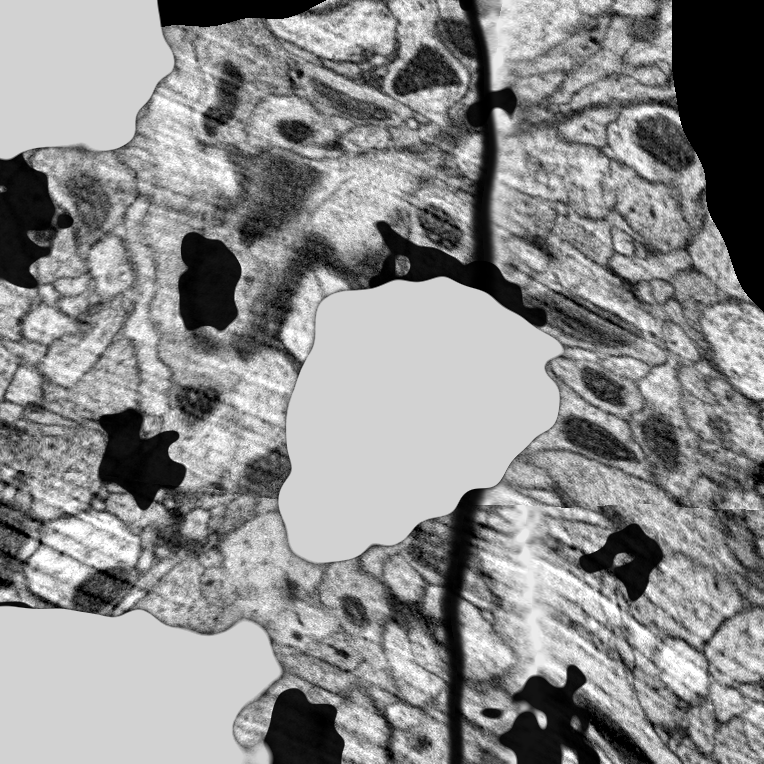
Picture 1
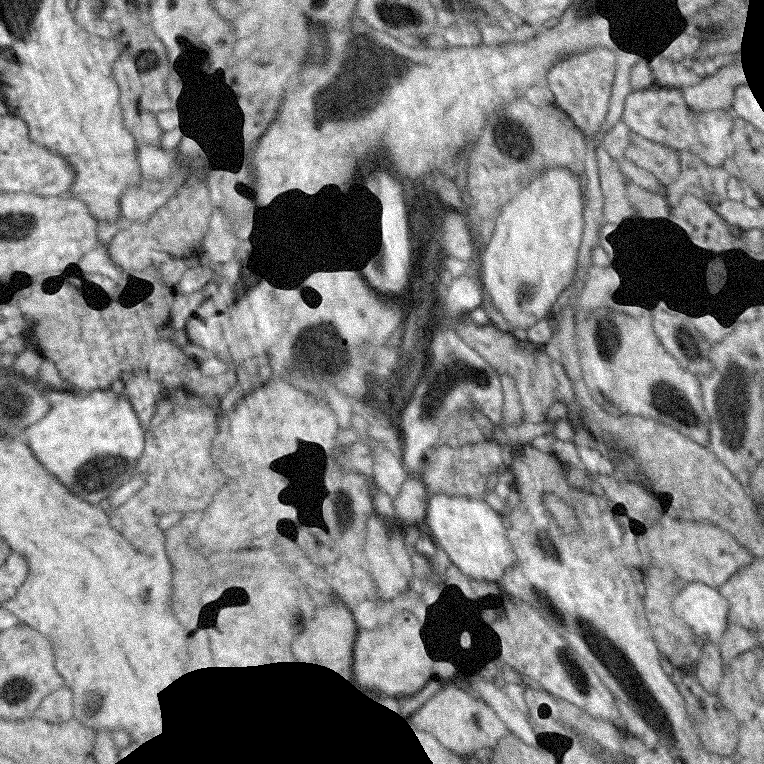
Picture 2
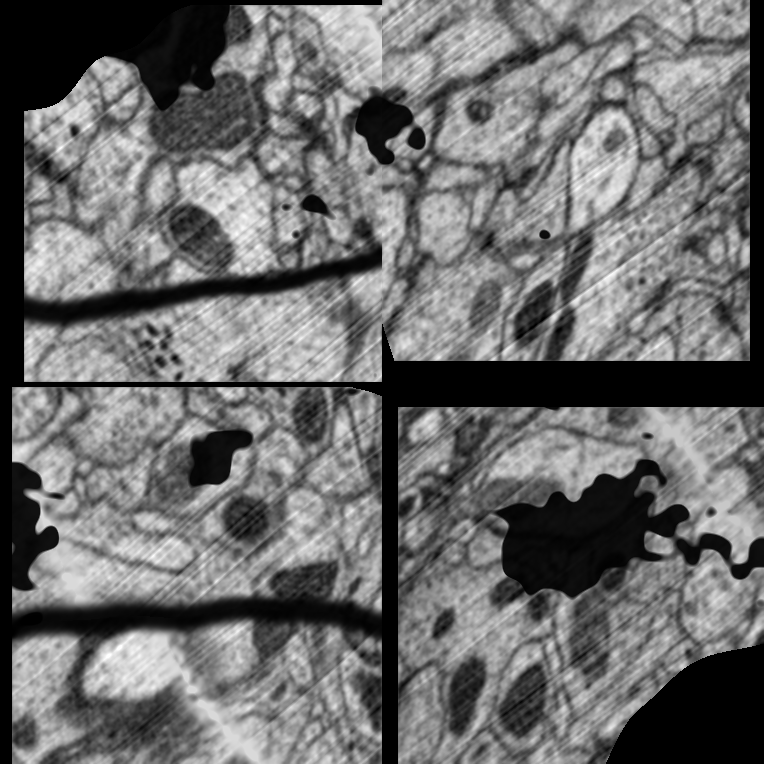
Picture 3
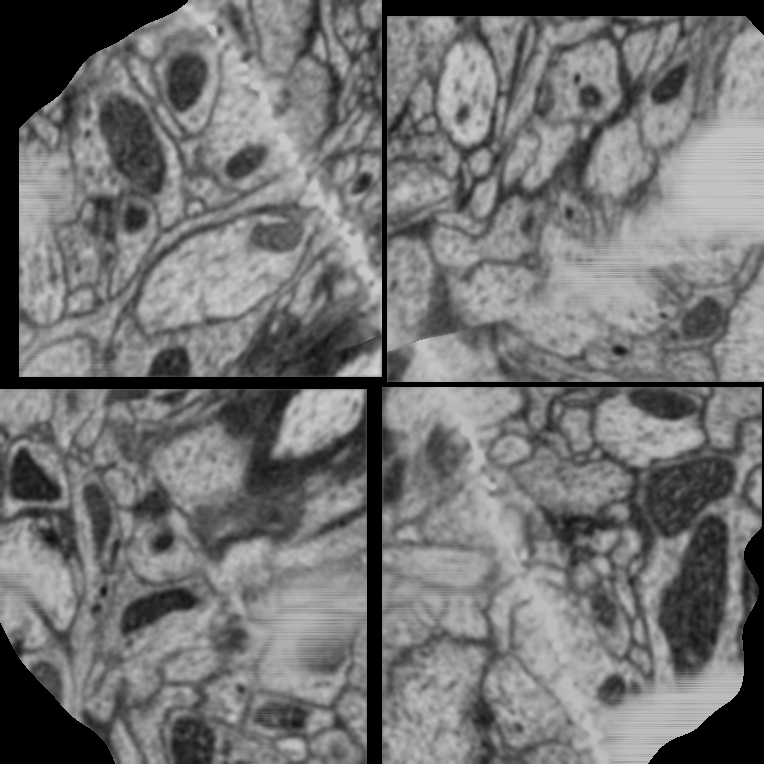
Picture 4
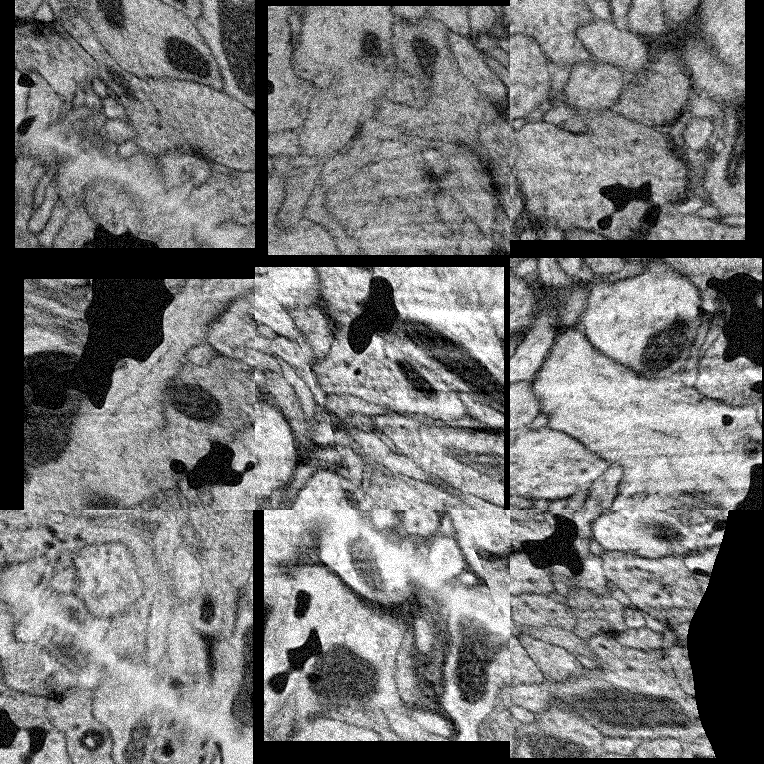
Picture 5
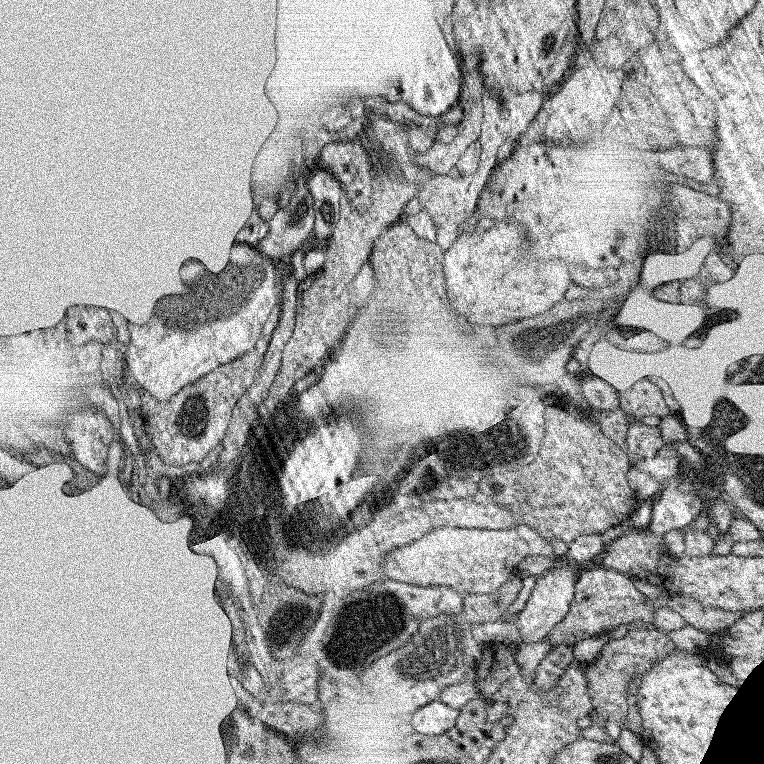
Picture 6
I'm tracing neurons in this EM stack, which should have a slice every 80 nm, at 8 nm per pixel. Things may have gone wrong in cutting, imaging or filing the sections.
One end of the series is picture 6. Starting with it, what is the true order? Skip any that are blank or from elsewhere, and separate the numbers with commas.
6, 3, 4, 1, 2, 5

